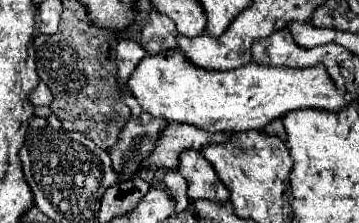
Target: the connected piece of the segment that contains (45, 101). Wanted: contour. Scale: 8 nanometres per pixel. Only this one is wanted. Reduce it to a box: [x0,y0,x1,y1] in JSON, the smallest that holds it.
[29,81,51,105]

